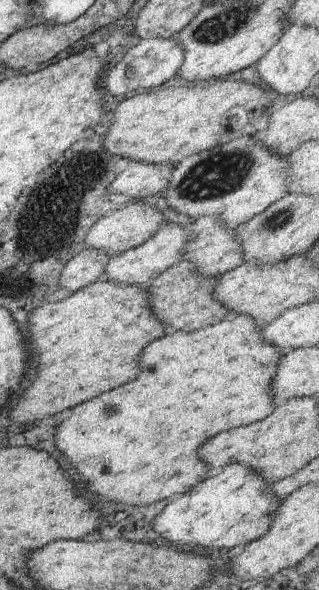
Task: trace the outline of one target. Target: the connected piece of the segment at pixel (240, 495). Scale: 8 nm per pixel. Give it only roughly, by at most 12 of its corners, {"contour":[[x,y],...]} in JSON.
{"contour":[[231,464],[177,495],[157,541],[223,555],[267,534],[281,506]]}

